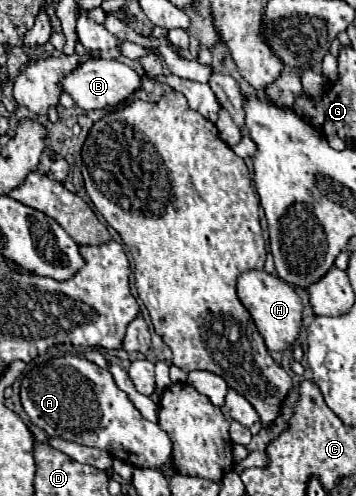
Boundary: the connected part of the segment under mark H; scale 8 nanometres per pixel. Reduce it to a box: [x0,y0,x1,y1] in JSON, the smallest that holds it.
[237,269,303,351]

